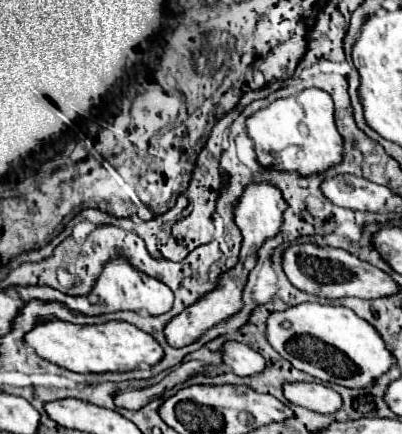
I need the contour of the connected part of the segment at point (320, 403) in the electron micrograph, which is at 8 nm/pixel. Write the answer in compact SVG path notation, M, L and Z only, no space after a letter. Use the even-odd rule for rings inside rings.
M286 383L284 397L294 405L306 407L322 415L336 413L342 405L340 395L320 383Z

